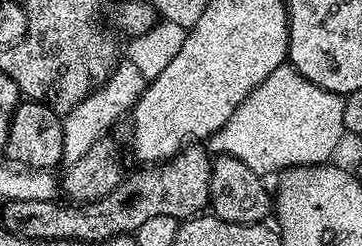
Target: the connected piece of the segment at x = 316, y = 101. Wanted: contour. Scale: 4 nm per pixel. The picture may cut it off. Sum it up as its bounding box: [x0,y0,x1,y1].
[207,66,346,178]

